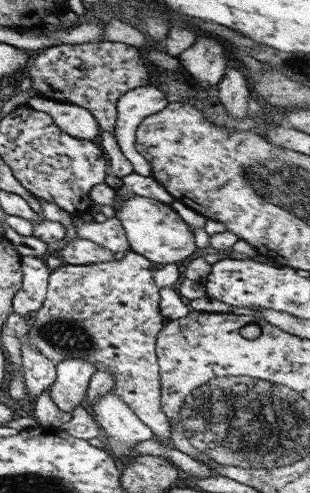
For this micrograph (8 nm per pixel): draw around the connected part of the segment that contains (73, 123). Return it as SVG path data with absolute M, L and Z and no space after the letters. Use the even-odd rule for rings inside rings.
M35 96L28 99L27 104L34 110L45 110L62 131L76 138L92 140L100 135L100 125L87 108L61 101L57 97L46 100Z

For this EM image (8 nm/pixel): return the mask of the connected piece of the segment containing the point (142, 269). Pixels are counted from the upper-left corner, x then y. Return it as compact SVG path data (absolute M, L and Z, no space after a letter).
M132 250L121 259L87 265L60 265L52 270L42 307L29 316L28 342L55 365L66 358L84 358L96 371L110 372L116 383L114 392L128 404L148 428L157 442L171 439L170 423L162 411L160 371L155 349L158 332L166 320L160 314L159 288L154 280L156 265Z

